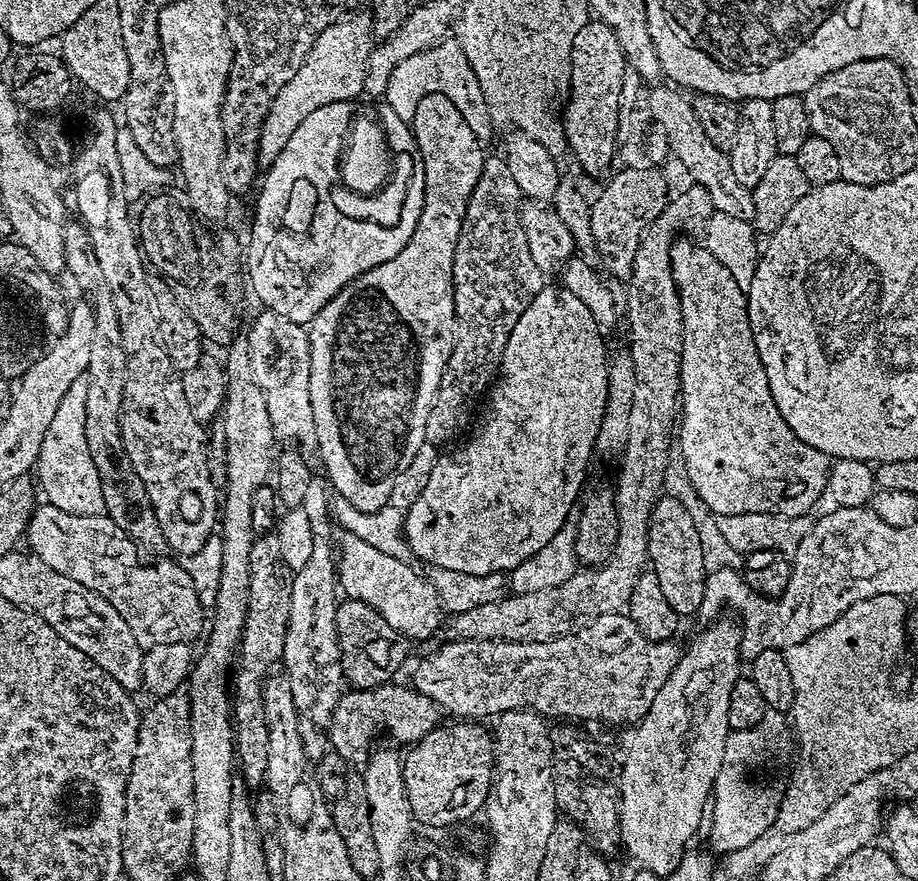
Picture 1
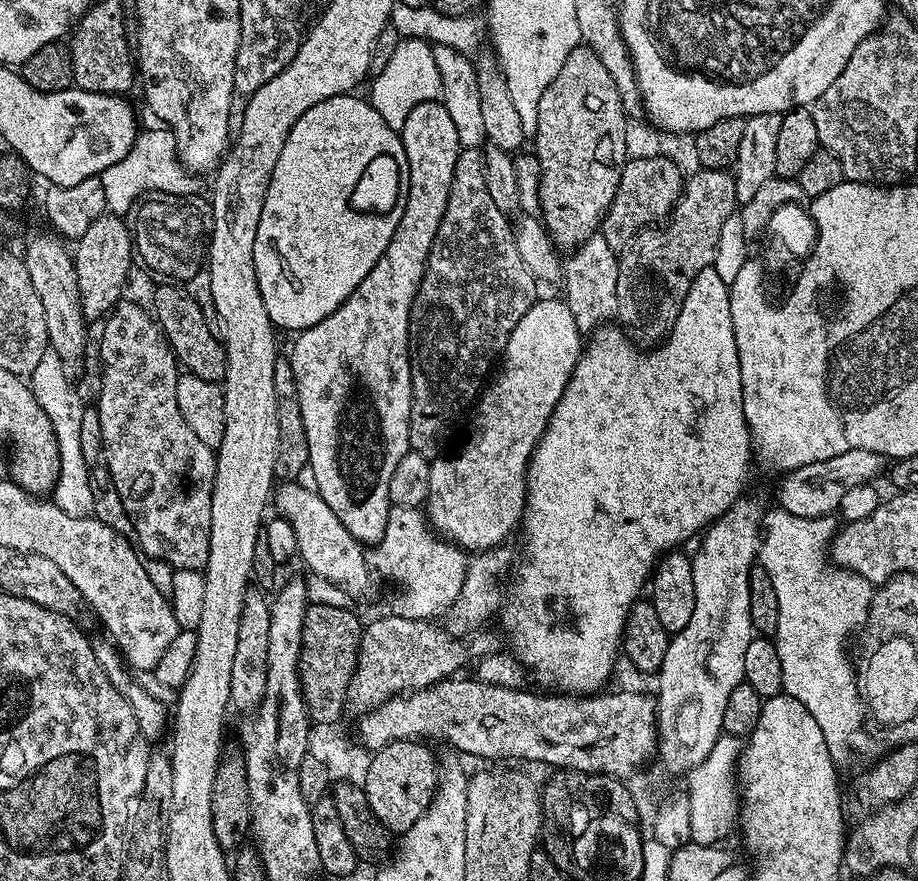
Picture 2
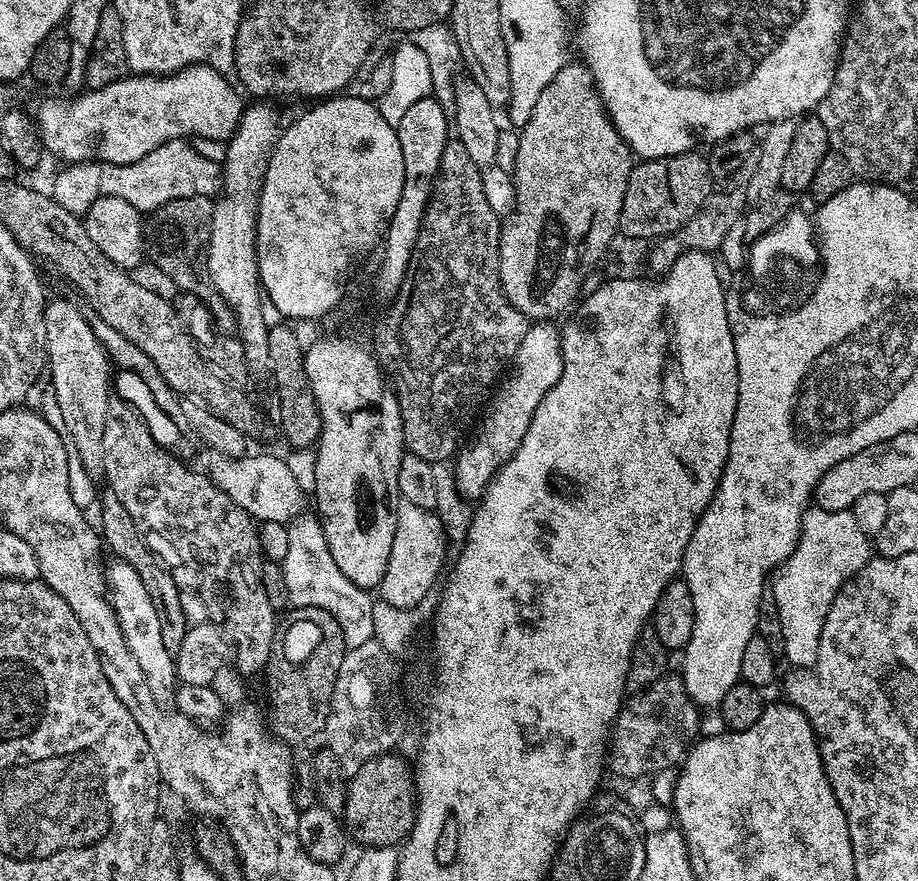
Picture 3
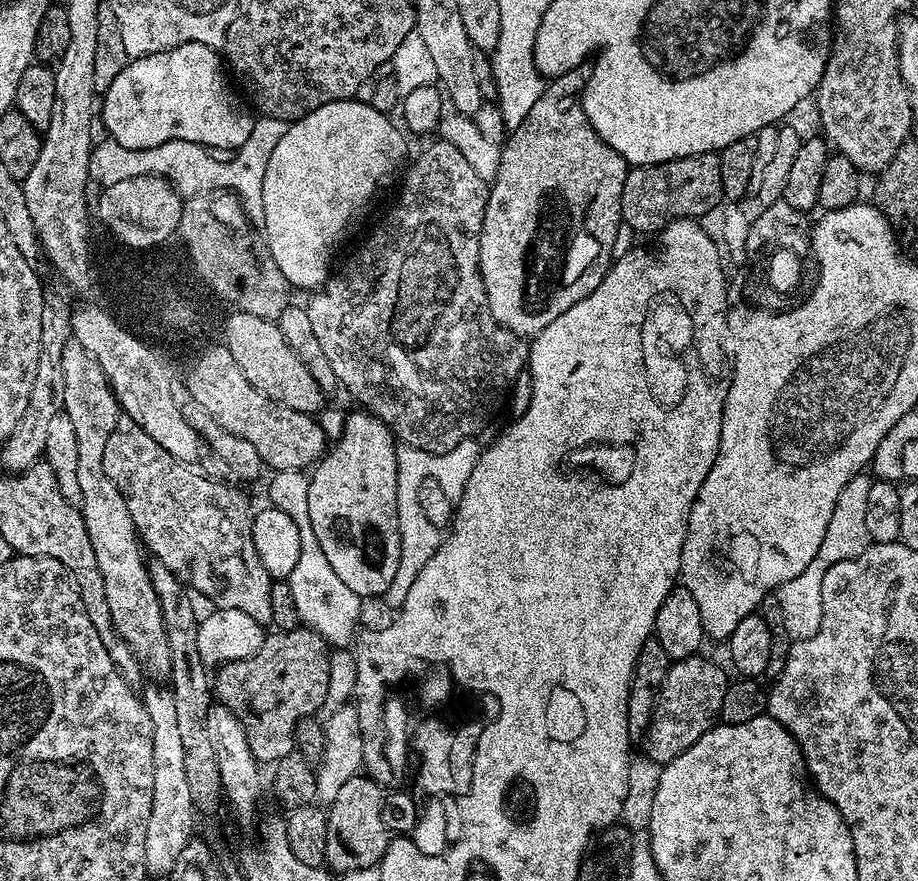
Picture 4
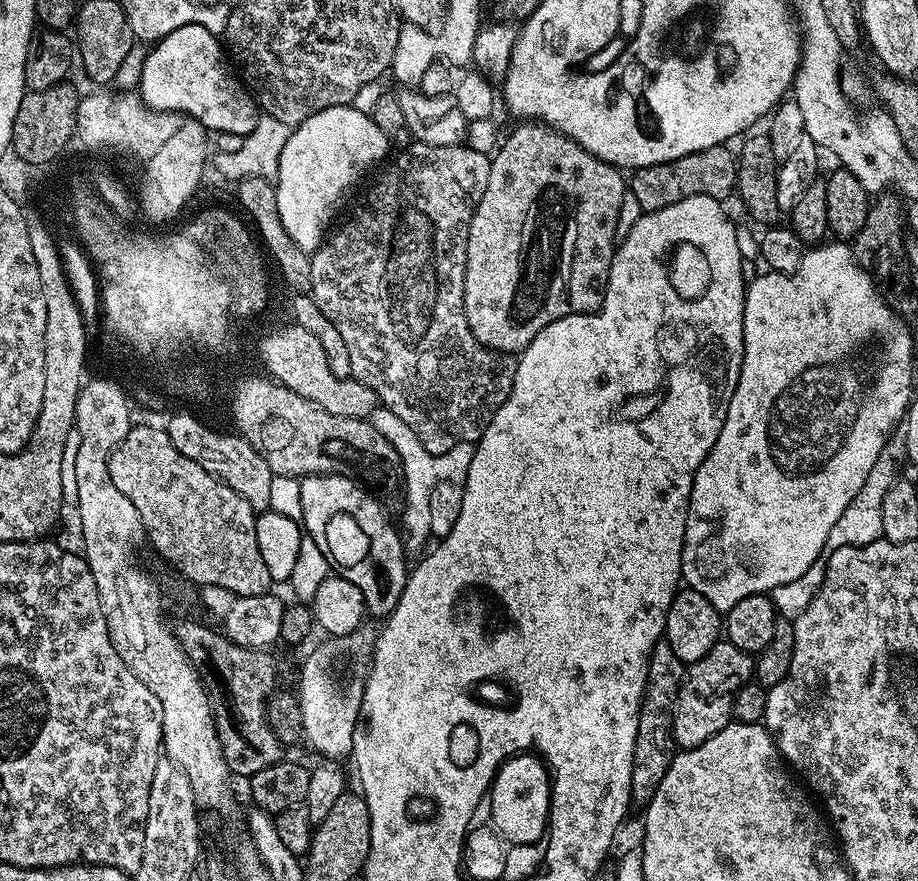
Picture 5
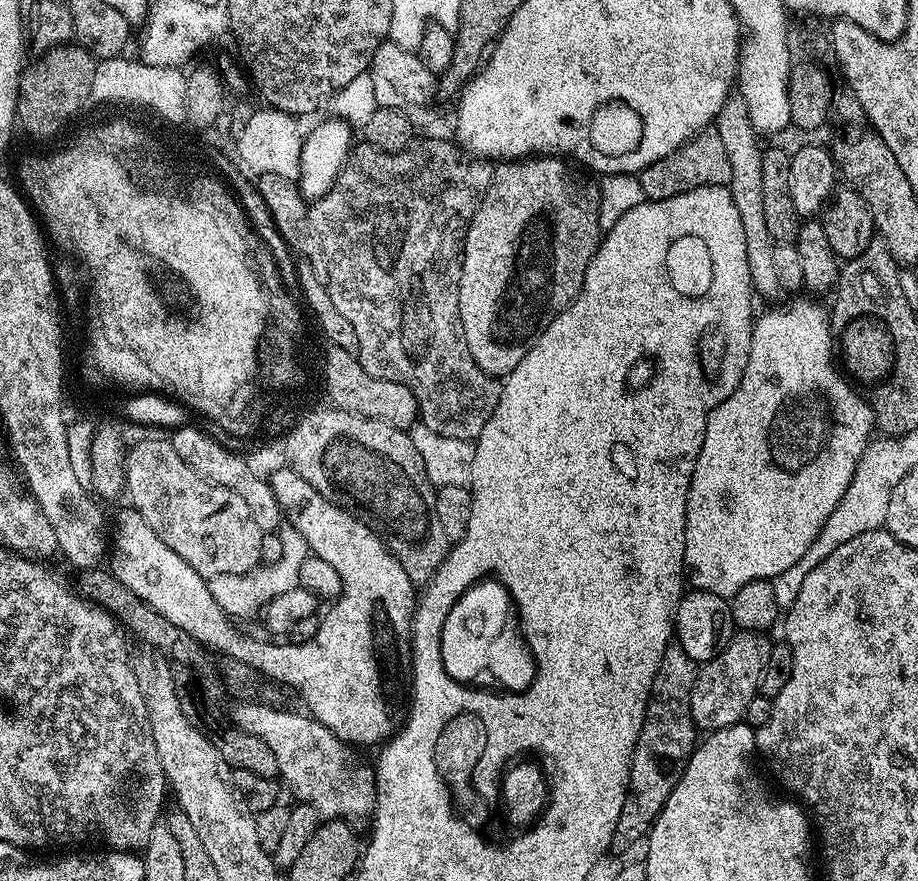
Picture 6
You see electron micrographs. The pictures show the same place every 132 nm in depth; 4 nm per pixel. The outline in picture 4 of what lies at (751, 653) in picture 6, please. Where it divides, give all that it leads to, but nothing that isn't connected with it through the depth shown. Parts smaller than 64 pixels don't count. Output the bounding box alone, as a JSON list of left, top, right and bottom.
[642,654,730,766]

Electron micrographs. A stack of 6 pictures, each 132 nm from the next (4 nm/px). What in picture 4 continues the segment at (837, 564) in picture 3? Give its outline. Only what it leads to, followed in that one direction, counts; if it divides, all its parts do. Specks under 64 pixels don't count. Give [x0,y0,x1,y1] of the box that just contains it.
[775,475,873,640]

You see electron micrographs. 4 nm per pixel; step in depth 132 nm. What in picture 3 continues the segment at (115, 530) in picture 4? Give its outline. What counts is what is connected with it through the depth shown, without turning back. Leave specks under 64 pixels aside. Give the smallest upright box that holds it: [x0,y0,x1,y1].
[44,299,110,478]

